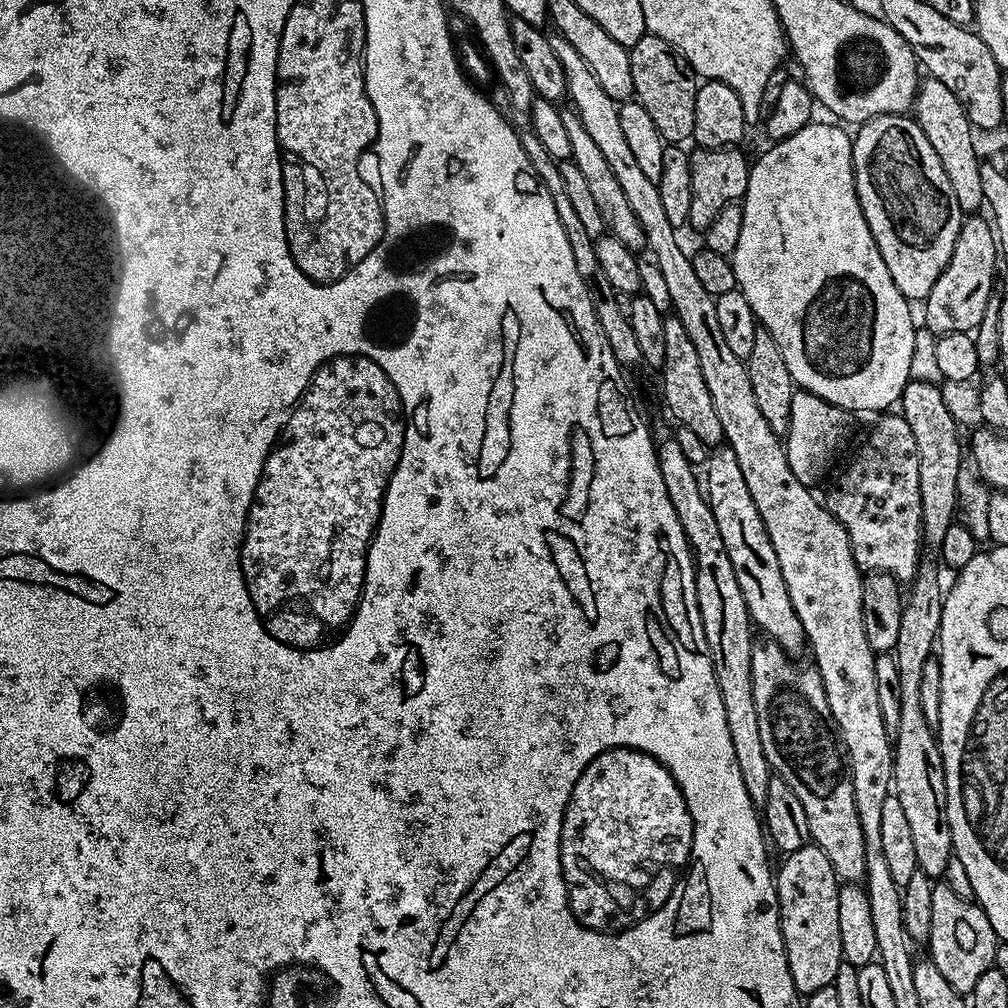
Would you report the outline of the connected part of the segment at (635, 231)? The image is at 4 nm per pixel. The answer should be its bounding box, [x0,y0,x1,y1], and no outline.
[560,106,646,250]

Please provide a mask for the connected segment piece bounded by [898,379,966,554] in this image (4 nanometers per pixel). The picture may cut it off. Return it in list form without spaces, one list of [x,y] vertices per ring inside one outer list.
[[[911,379],[898,401],[899,411],[910,422],[914,443],[918,446],[918,490],[922,494],[922,544],[934,554],[943,546],[946,530],[957,519],[960,506],[958,470],[966,463],[966,452],[960,449],[960,428],[940,393],[940,384]]]

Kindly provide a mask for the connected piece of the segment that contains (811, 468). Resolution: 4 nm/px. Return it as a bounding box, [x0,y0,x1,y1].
[786,390,852,486]

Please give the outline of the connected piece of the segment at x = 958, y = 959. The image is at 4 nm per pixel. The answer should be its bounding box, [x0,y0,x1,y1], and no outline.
[927,882,998,994]

